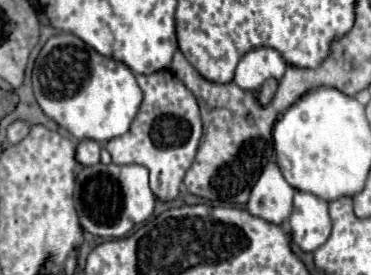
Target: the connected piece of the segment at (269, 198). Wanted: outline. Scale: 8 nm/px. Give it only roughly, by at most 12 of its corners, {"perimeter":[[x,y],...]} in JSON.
{"perimeter":[[268,163],[252,189],[248,211],[282,225],[296,189]]}

